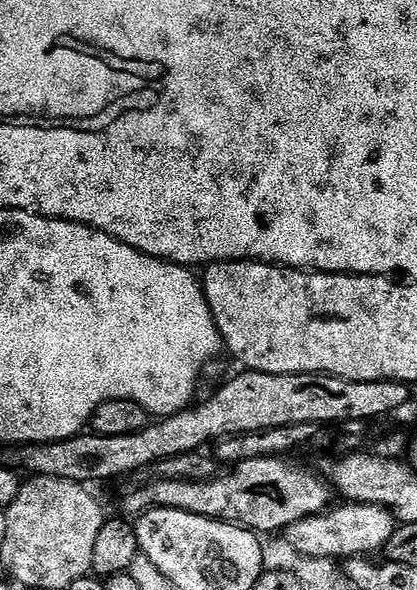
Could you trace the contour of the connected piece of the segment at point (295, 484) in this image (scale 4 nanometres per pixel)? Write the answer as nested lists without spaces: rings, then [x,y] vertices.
[[[281,457],[244,460],[208,480],[168,480],[158,478],[151,486],[134,490],[122,502],[121,513],[141,516],[151,507],[159,510],[179,510],[196,516],[243,526],[265,536],[273,530],[284,532],[292,524],[308,516],[324,514],[331,509],[332,487],[325,478],[298,466],[289,466]]]

